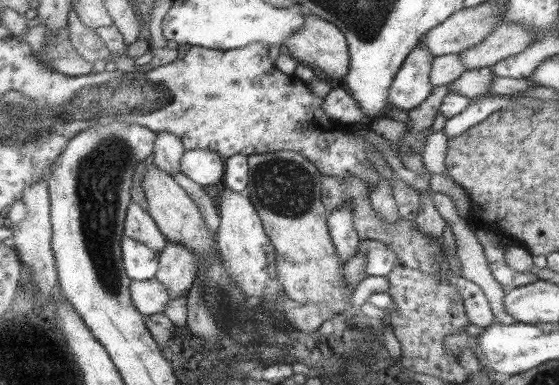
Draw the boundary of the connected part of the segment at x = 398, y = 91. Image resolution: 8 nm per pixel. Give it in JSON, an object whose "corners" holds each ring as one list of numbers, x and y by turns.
{"corners":[[419,42,396,75,389,89,388,103,410,111,427,100,434,89,431,81,433,59,435,56,431,56,431,52]]}

